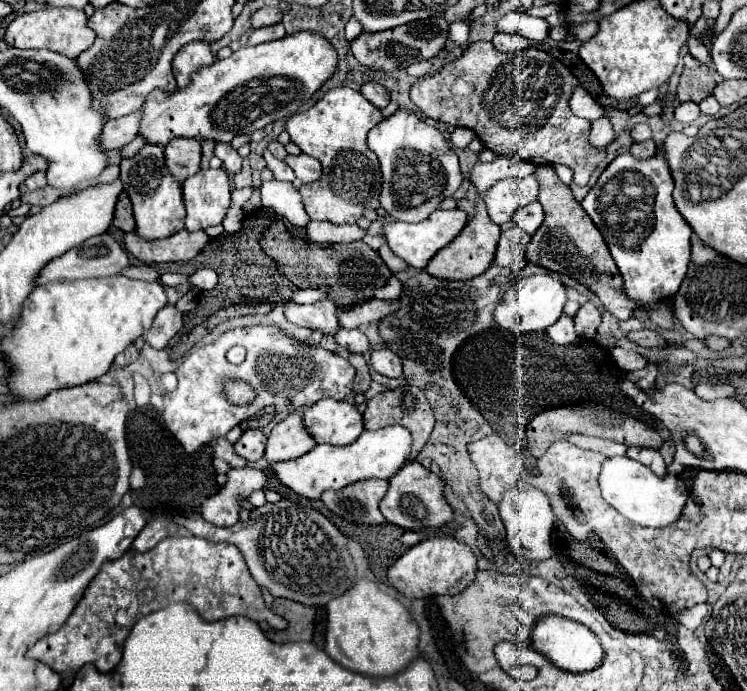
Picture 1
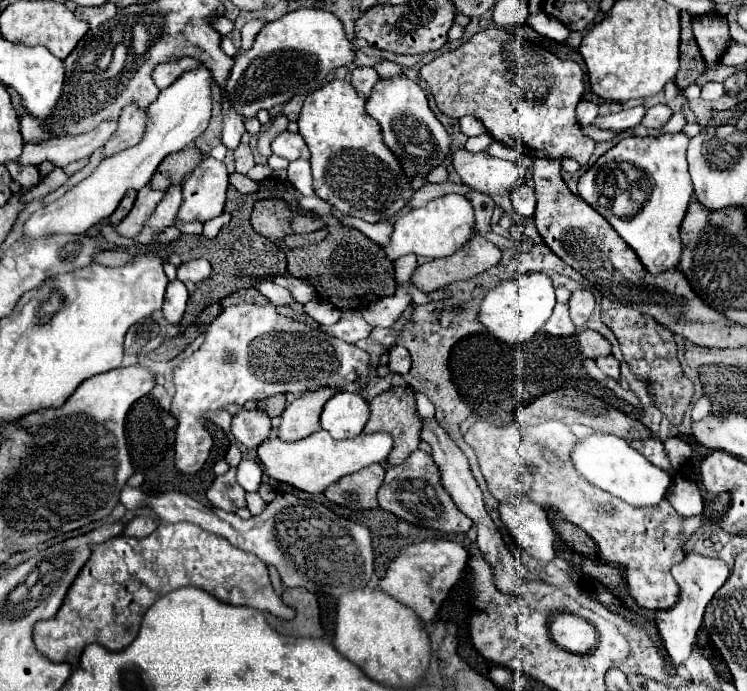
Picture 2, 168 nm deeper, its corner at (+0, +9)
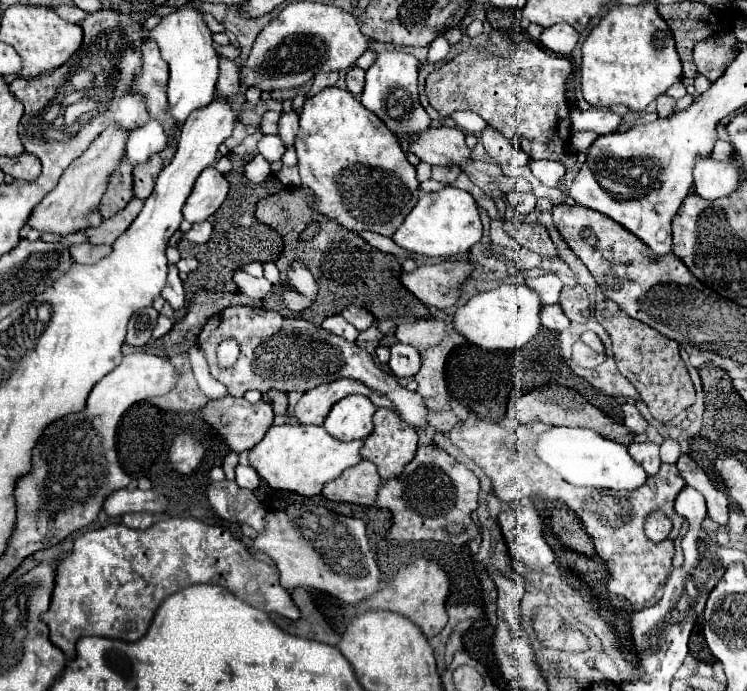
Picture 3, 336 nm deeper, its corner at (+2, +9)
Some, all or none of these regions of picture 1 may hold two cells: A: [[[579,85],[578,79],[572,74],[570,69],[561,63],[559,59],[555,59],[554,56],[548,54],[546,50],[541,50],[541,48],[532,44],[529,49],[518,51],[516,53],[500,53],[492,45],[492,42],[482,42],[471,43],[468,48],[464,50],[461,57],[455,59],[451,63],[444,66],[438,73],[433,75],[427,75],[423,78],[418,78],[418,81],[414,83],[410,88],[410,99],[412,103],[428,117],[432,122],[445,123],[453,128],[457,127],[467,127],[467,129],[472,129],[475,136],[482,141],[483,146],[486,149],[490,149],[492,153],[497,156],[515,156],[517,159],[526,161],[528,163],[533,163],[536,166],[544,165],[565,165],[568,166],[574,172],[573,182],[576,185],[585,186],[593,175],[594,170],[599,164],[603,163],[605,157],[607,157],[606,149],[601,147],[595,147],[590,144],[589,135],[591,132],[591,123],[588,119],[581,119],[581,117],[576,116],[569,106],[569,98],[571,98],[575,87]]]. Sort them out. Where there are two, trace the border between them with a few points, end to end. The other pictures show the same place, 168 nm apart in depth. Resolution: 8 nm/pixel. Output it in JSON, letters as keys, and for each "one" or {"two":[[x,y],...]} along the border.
{"A":"one"}

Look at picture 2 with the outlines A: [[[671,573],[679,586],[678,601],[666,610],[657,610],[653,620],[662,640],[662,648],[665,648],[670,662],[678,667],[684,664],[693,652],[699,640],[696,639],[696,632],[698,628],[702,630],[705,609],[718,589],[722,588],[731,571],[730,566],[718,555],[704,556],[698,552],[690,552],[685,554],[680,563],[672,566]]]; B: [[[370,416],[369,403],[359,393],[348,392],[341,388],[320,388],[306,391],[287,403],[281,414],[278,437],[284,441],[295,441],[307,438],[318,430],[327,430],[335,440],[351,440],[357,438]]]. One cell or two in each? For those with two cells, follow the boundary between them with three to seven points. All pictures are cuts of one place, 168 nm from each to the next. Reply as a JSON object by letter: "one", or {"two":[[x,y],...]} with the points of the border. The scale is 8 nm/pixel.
{"A":"one","B":{"two":[[341,391],[336,393],[323,406],[320,413],[321,428]]}}

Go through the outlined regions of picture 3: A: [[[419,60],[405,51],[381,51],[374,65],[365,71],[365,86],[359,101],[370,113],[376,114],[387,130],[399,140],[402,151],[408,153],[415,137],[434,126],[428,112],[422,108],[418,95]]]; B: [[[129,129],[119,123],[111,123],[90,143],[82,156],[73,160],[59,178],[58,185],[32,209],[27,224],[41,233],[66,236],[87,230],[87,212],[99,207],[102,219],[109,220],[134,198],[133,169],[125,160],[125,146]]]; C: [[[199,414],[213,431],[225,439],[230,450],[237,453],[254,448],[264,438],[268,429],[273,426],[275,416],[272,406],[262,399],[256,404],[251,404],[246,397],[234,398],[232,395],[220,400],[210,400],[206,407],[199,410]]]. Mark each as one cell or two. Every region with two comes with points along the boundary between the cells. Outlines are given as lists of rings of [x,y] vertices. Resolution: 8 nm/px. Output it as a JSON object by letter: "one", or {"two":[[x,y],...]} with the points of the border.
{"A":"one","B":{"two":[[124,159],[109,178],[103,196],[98,203],[99,206]]},"C":"one"}

